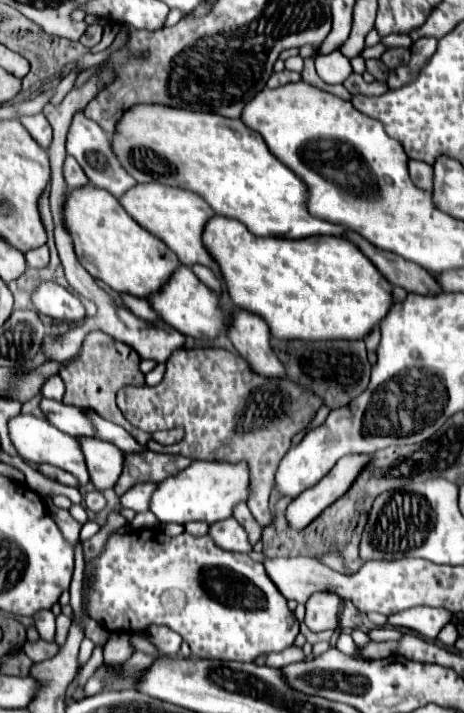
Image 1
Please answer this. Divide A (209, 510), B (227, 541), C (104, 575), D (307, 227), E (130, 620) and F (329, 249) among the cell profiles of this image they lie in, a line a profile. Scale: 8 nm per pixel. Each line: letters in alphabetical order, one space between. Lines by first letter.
A
B
C E
D
F

